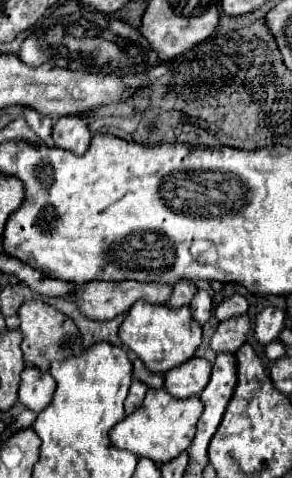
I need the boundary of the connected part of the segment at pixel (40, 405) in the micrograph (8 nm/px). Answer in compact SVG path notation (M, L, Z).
M26 366L20 382L20 402L32 410L42 412L54 396L54 378L50 372L40 372L38 368Z

